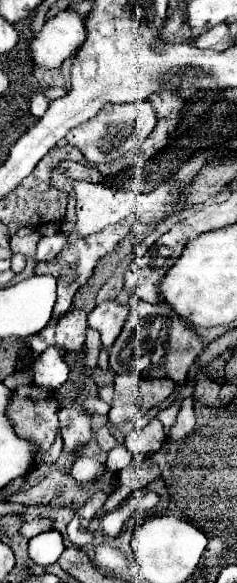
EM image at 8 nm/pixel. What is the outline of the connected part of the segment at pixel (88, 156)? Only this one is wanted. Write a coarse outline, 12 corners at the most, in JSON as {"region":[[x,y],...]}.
{"region":[[148,100],[106,104],[66,134],[90,164],[140,146],[156,126]]}

